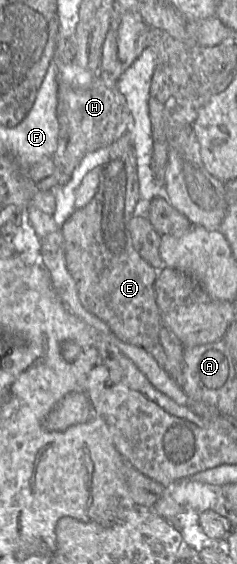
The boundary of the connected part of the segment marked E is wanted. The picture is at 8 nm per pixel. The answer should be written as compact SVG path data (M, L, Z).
M127 133L110 145L108 160L97 167L100 167L99 184L94 197L87 205L76 209L62 228L68 271L76 283L81 305L103 320L120 340L144 348L181 387L185 348L162 322L154 289L158 271L139 255L132 243L129 223L140 192L135 152Z

